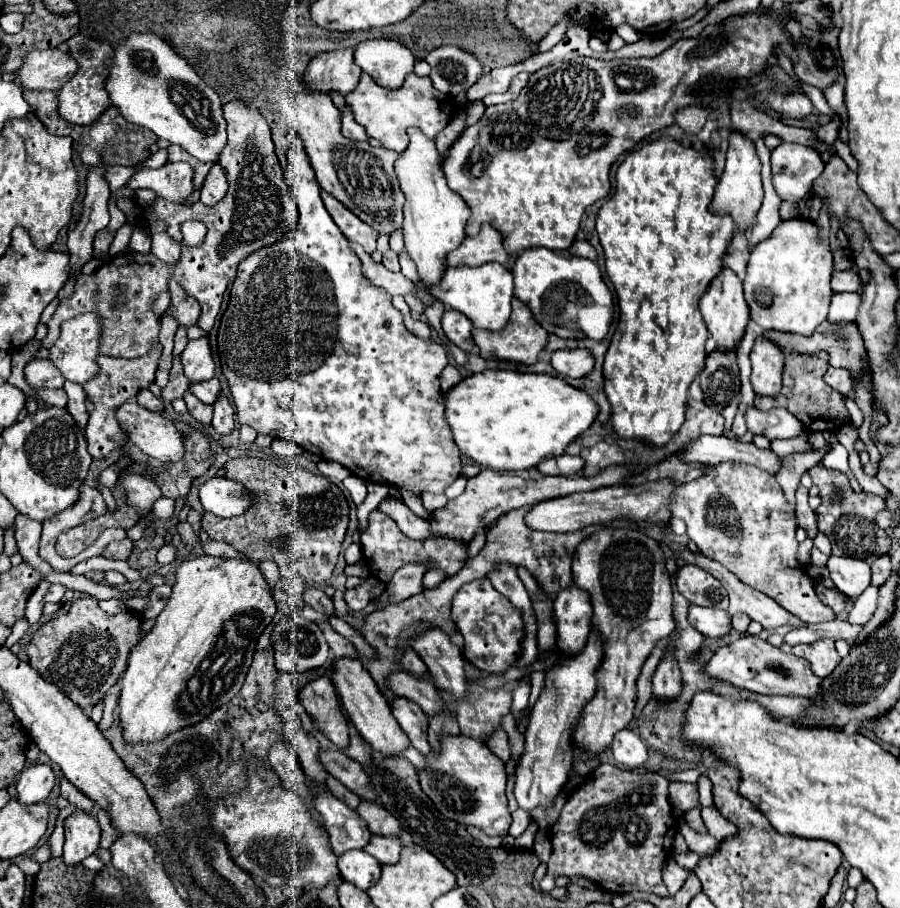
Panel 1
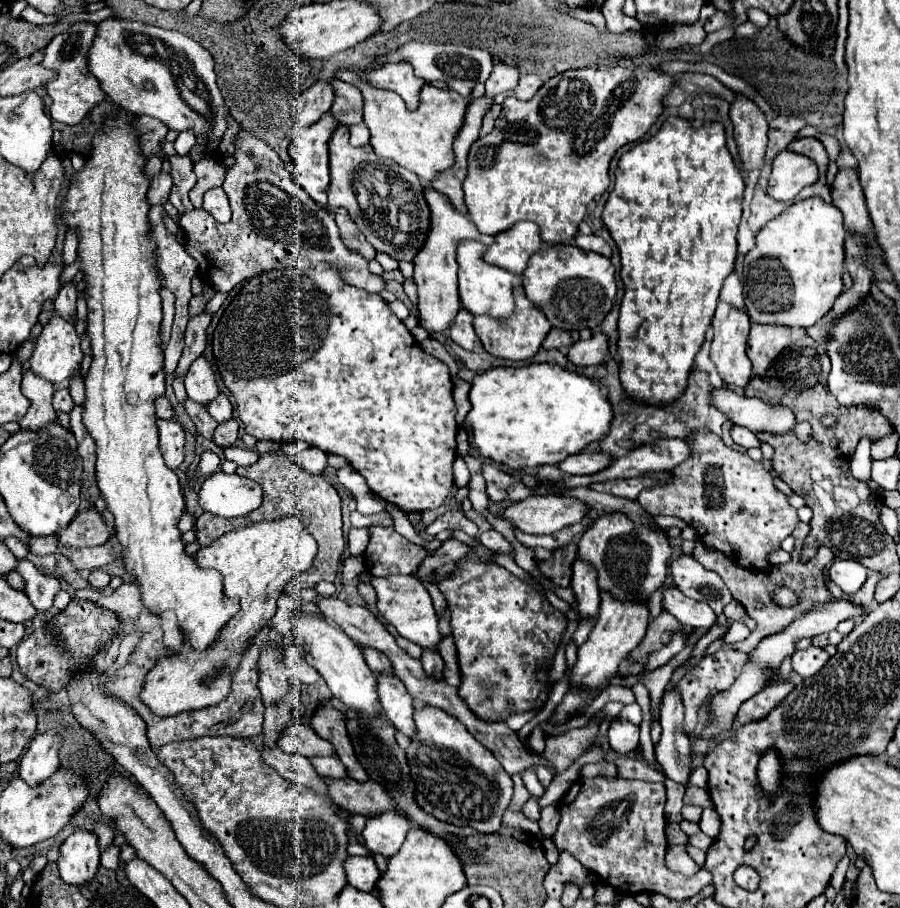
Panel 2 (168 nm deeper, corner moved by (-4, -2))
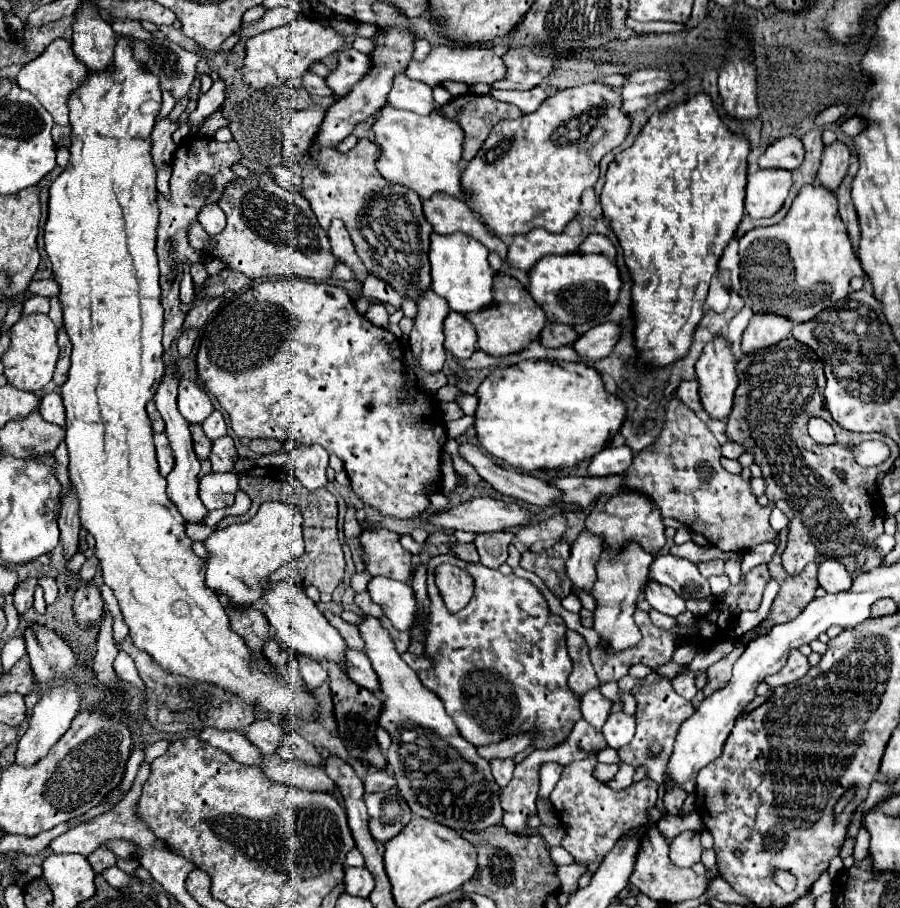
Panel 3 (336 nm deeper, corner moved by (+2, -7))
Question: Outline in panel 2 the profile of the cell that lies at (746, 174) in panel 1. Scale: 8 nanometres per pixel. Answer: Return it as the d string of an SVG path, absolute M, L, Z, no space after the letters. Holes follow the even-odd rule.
M736 93L730 105L730 119L734 123L734 139L740 149L744 171L762 169L768 143L766 115L750 97Z

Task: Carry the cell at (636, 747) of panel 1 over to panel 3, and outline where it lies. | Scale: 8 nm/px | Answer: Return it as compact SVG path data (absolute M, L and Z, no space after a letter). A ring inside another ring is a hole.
M616 712L616 714L608 716L608 720L602 728L602 734L604 734L608 746L618 750L634 738L634 726L636 726L634 716L628 716L624 712Z

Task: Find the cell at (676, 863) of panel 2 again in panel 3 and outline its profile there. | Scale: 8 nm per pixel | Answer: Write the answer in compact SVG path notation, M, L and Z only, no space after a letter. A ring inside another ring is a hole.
M682 832L670 842L670 860L678 868L690 868L700 860L702 846L698 832Z

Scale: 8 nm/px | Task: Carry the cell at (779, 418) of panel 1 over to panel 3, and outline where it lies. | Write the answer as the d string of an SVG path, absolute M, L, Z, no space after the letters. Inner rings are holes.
M696 380L680 384L676 396L682 400L682 404L692 408L694 412L702 412L702 402L700 402L700 392L698 392L698 382Z

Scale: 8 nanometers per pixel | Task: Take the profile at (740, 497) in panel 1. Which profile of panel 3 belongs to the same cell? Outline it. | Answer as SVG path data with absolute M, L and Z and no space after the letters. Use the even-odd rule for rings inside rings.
M678 398L668 402L666 426L656 444L634 454L634 462L624 476L628 490L652 498L662 518L682 522L722 552L746 552L756 544L776 540L776 530L768 522L772 510L758 504L750 488L752 478L744 480L740 474L730 474L722 468L718 440Z

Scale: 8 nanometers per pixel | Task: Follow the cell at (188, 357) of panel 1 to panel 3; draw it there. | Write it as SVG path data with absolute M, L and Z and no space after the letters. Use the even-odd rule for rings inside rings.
M182 378L178 386L178 410L190 424L202 424L214 410L208 392L196 382Z

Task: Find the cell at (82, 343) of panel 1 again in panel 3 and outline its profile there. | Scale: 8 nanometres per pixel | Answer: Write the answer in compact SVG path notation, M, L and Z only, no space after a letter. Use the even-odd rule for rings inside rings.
M46 314L22 316L12 326L12 344L10 344L8 352L2 358L2 362L6 364L4 374L8 378L8 384L12 384L18 390L26 390L26 392L42 390L54 376L58 356L60 356L60 348L56 344L56 326L54 326L54 322Z

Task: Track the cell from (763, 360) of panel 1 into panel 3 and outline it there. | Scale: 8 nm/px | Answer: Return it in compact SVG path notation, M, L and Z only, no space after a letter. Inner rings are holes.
M754 314L742 336L742 354L748 356L756 350L764 350L778 344L780 340L786 340L792 326L794 324L784 320L784 316Z

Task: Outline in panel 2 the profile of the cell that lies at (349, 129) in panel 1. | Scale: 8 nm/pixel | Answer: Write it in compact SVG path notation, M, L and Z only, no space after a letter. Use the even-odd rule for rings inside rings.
M332 79L334 83L334 105L332 105L332 115L342 121L344 125L354 125L362 121L362 93L358 87L344 83L340 79Z

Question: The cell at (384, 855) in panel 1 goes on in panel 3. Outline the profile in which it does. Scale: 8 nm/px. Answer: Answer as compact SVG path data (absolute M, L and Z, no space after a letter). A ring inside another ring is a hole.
M390 788L388 792L364 794L364 798L370 816L370 834L378 842L388 842L398 836L412 818L406 800L396 788Z

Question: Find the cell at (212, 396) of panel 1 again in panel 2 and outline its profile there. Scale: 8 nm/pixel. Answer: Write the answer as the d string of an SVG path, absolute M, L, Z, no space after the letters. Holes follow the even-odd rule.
M218 395L208 407L208 413L218 421L218 423L224 423L226 419L232 419L232 403L228 401L226 395Z

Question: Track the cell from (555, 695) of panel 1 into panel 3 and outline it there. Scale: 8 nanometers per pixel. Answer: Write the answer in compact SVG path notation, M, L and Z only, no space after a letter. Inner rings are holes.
M632 548L632 552L624 552L616 564L612 560L602 560L596 564L598 580L592 588L592 596L596 598L594 610L594 632L600 636L602 646L606 644L606 652L620 652L640 640L640 630L634 624L634 610L636 602L648 584L648 568L654 556L648 552L640 552L640 548Z

